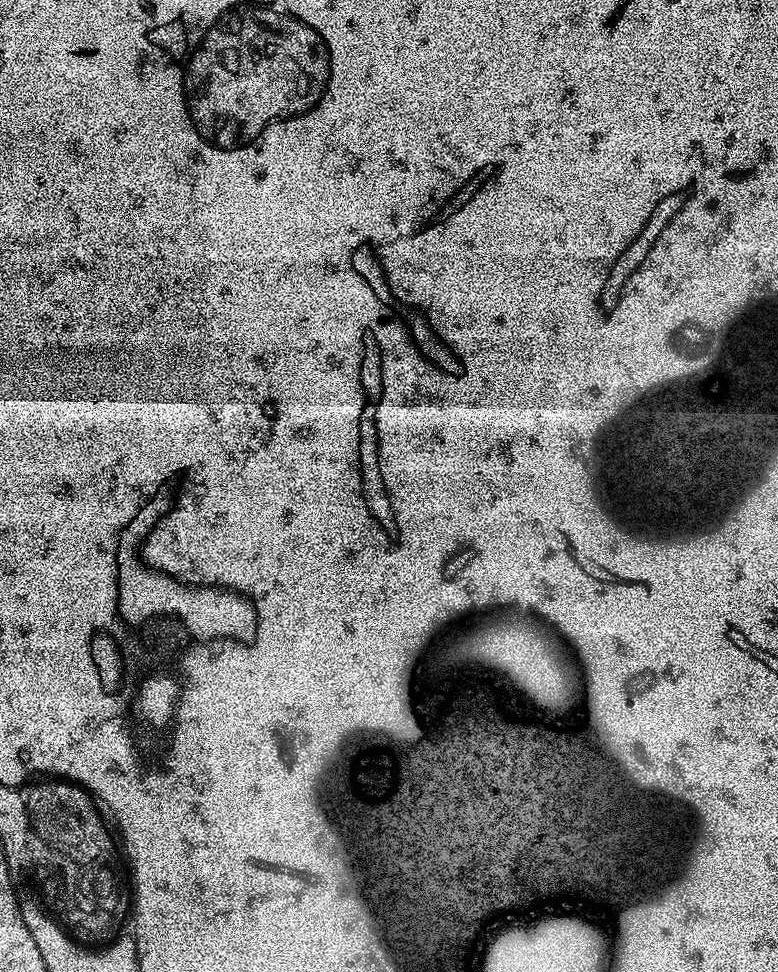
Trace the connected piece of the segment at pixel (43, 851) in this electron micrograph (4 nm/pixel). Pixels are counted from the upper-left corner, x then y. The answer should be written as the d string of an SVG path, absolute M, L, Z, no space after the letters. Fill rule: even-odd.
M40 778L27 793L32 795L32 816L36 816L36 872L40 872L40 880L35 887L48 884L48 888L38 890L47 911L77 941L107 945L121 935L120 927L125 927L130 916L130 868L122 851L118 817L112 813L112 804L102 802L98 794L90 794L86 786L73 780Z

